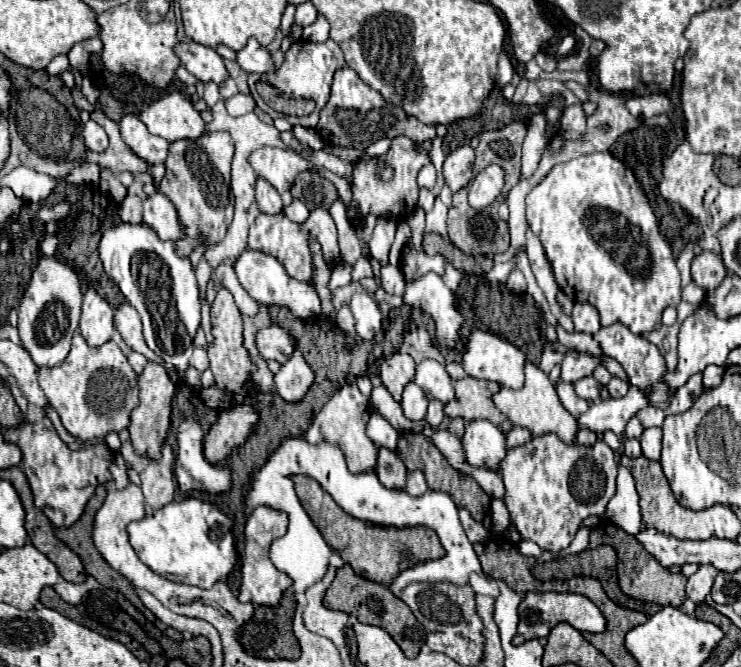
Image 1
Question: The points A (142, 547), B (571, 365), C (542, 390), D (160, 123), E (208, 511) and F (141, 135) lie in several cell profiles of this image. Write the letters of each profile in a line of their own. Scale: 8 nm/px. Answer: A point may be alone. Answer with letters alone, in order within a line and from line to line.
A E
B
C
D
F

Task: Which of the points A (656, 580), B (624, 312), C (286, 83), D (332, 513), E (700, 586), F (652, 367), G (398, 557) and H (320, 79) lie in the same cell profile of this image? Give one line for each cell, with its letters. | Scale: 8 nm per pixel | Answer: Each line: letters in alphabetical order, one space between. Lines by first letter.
A
B
C H
D G
E
F

